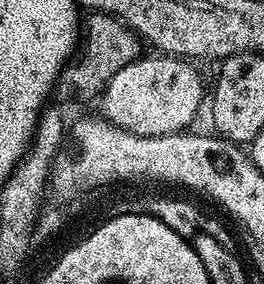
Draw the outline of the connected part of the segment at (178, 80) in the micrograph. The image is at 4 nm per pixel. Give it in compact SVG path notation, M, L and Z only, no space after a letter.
M152 55L156 57L141 56L140 60L132 61L118 75L114 75L104 86L104 92L99 98L99 112L104 120L117 125L124 133L137 133L139 137L161 137L171 133L179 133L187 130L188 125L196 117L200 109L200 100L205 100L204 81L200 73L195 69L191 60L171 55Z

